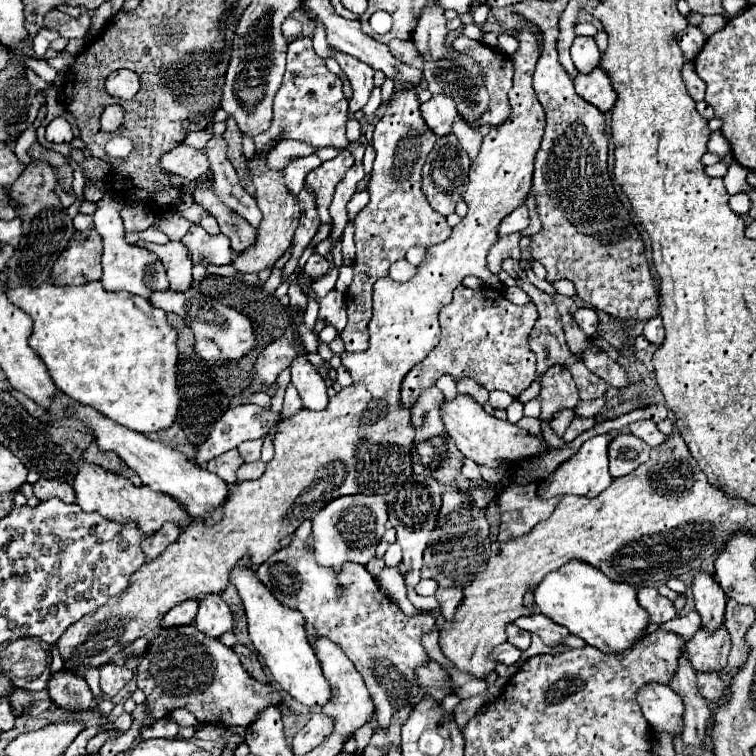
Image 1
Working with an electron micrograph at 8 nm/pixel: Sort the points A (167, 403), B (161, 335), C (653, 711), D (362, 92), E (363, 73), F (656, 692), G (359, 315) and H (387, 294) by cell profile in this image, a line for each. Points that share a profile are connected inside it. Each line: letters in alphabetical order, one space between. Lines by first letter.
A B
C F
D E
G
H

